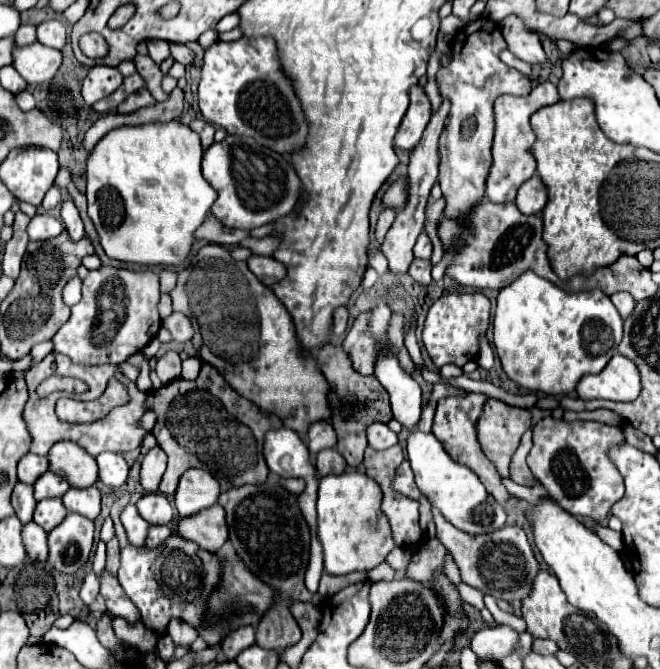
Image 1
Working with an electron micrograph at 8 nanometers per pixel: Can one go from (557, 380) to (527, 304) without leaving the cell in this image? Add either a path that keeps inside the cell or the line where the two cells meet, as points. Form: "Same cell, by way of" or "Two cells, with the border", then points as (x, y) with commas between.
Same cell, by way of (543, 342)

